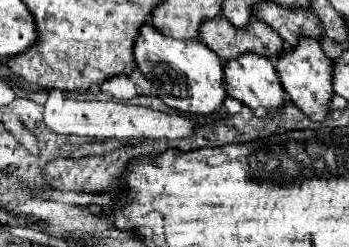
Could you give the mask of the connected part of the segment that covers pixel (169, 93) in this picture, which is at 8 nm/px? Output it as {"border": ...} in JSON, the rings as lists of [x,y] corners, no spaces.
{"border":[[[146,24],[140,28],[140,36],[134,44],[134,56],[140,72],[152,82],[158,96],[170,108],[190,116],[210,116],[220,110],[226,98],[226,90],[222,88],[224,68],[220,58],[200,40],[174,40]]]}

